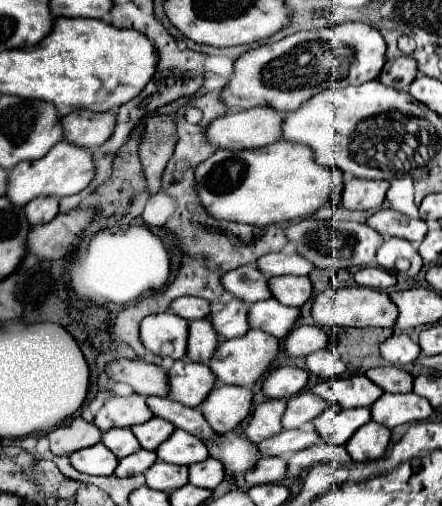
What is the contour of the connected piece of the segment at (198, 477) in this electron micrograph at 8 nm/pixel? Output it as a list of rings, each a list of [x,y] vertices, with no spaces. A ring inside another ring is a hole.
[[[209,457],[201,463],[189,465],[189,483],[195,487],[205,487],[205,489],[215,489],[223,481],[223,465],[221,461]]]

